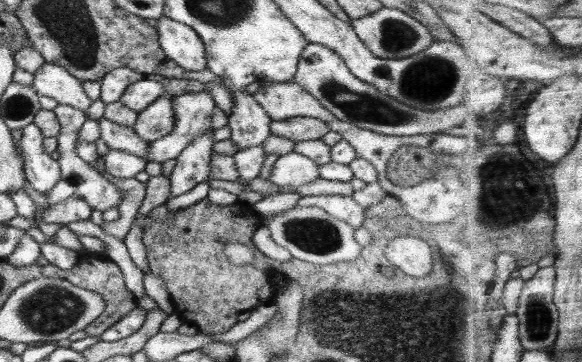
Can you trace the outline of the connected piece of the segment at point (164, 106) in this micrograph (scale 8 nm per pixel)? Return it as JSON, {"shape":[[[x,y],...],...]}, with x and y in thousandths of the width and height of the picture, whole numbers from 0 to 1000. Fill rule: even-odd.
{"shape":[[[282,262],[237,312],[229,359],[247,390],[261,395],[268,384],[296,370],[299,343],[297,279],[292,265]]]}

